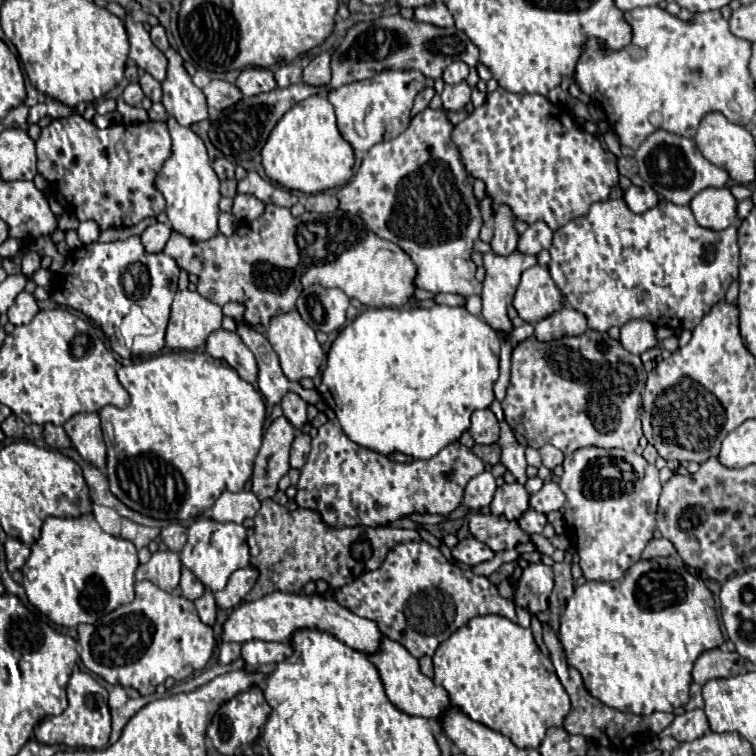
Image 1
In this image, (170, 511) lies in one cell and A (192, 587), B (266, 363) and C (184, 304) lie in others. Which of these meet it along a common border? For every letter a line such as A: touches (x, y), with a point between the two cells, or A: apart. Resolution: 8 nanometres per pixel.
A: apart
B: touches (261, 395)
C: touches (184, 350)

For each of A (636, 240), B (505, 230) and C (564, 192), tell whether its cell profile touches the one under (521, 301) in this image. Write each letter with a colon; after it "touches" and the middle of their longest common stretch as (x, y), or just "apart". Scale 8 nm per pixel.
A: touches (555, 285)
B: apart
C: apart

